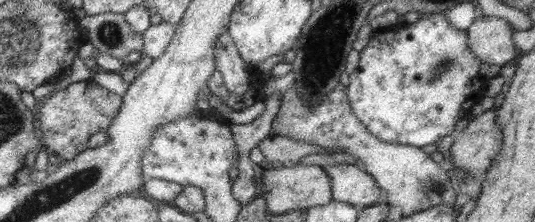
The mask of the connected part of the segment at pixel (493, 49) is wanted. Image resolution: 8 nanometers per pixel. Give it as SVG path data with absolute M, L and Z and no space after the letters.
M496 16L477 17L468 28L470 48L482 64L501 66L513 63L517 54L511 38L511 22Z

